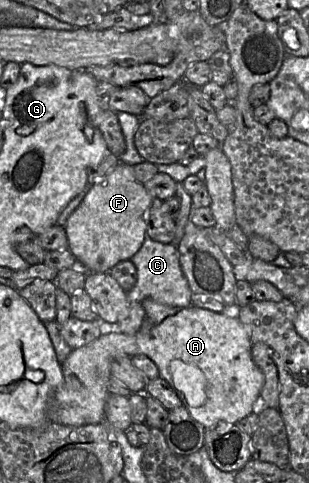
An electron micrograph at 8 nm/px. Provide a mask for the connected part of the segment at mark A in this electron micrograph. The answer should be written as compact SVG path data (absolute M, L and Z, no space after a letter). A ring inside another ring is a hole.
M193 305L179 309L174 315L165 318L145 333L138 331L135 334L120 332L102 334L91 343L73 349L61 363L63 381L53 394L48 407L48 419L50 422L65 426L103 422L107 408L112 359L120 355L132 357L144 354L156 364L159 371L158 377L169 383L191 417L206 429L218 423L236 424L260 406L264 375L252 358L252 344L238 318Z

